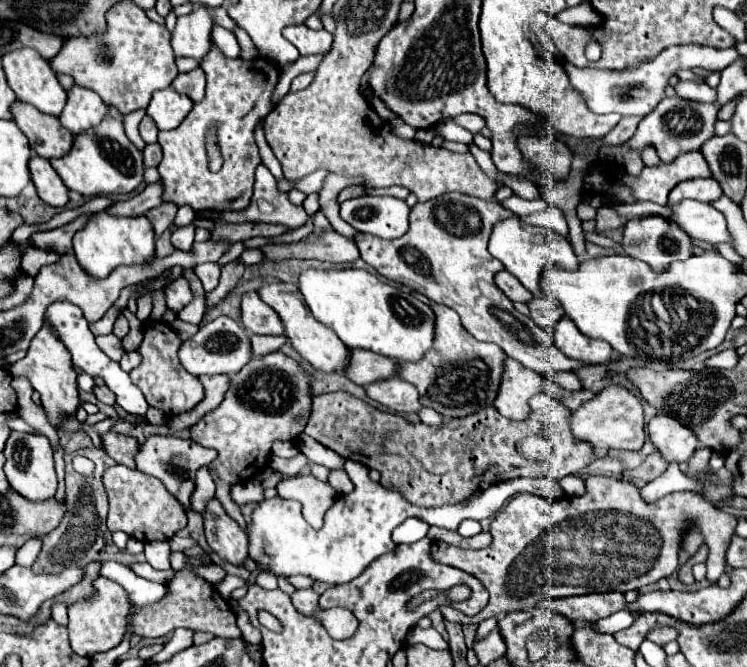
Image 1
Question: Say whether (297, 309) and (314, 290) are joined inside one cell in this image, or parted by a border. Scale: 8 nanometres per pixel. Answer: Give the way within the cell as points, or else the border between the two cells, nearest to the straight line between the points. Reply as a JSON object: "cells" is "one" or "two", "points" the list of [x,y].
{"cells":"two","points":[[298,285],[312,314],[322,324],[332,328],[338,335],[338,338],[350,349]]}

